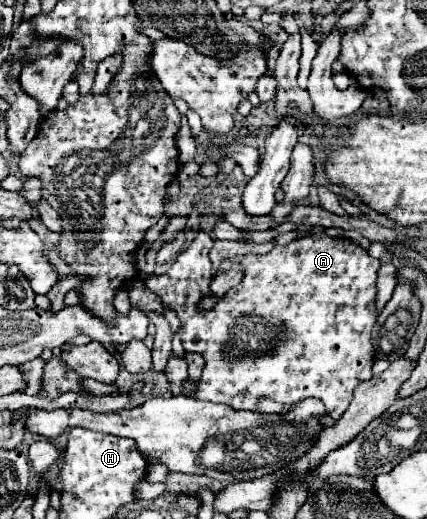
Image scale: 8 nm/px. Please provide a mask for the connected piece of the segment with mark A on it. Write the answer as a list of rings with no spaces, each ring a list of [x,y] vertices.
[[[197,232],[197,238],[189,244],[189,248],[185,252],[179,254],[179,258],[171,264],[171,268],[165,274],[161,274],[161,276],[155,274],[149,280],[145,280],[147,282],[145,286],[153,294],[157,294],[161,298],[163,306],[175,310],[175,314],[179,316],[179,320],[181,320],[181,342],[183,342],[183,348],[187,352],[197,352],[197,354],[201,354],[205,358],[205,368],[203,368],[201,384],[197,386],[195,398],[217,404],[227,404],[233,410],[253,410],[253,412],[257,410],[259,398],[271,398],[271,400],[283,402],[283,404],[295,404],[295,402],[301,402],[305,398],[319,398],[321,402],[325,402],[327,414],[333,420],[339,420],[341,414],[347,410],[351,398],[353,398],[353,388],[359,382],[365,382],[365,380],[369,380],[373,376],[371,374],[371,358],[373,358],[371,330],[373,330],[373,324],[377,320],[377,310],[375,310],[375,294],[377,294],[377,288],[375,288],[375,280],[377,280],[377,270],[379,270],[381,262],[375,260],[375,258],[371,258],[369,252],[365,252],[361,246],[353,244],[353,240],[347,240],[347,238],[329,238],[327,234],[305,236],[305,238],[299,238],[299,240],[289,242],[287,246],[275,246],[265,256],[245,254],[245,278],[239,282],[239,286],[231,288],[225,296],[217,298],[215,300],[215,306],[211,310],[201,310],[201,308],[197,308],[197,304],[199,304],[201,298],[209,296],[209,286],[203,286],[203,288],[197,290],[197,256],[199,254],[207,254],[211,250],[211,246],[213,246],[211,236],[207,232]]]

